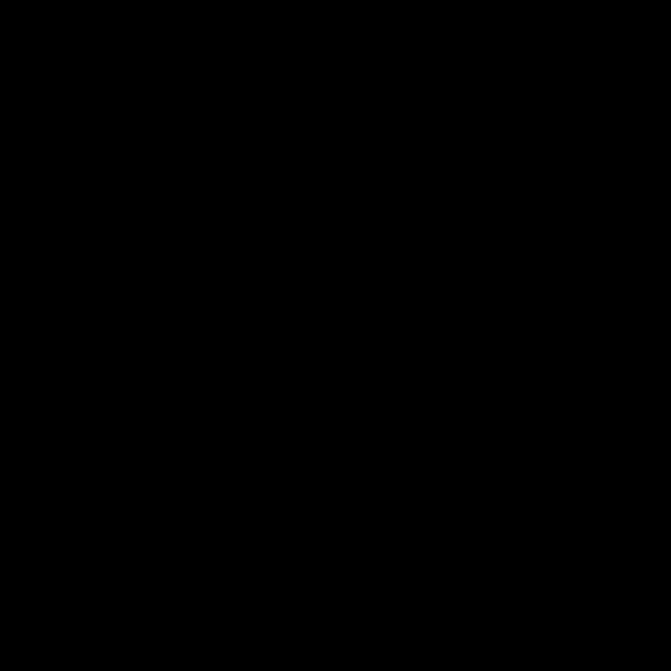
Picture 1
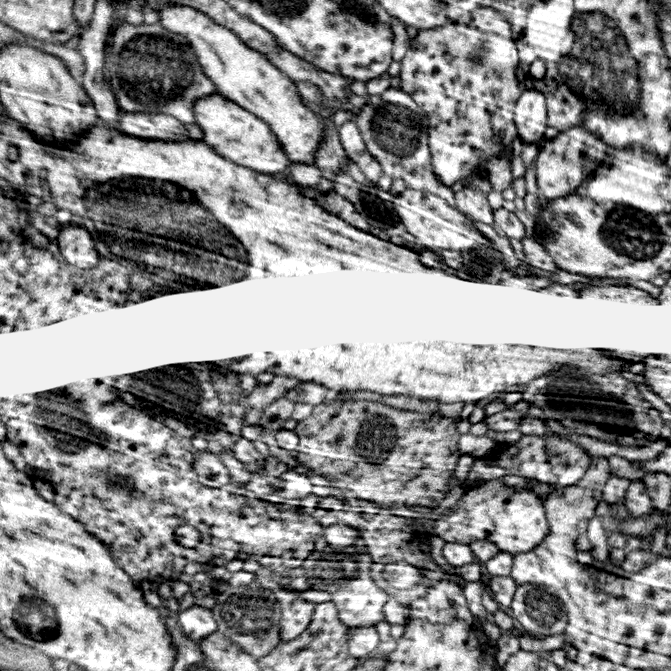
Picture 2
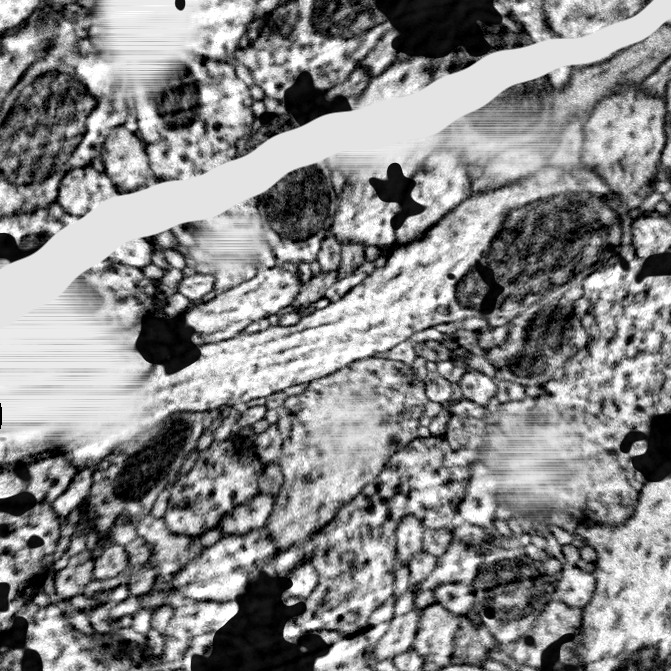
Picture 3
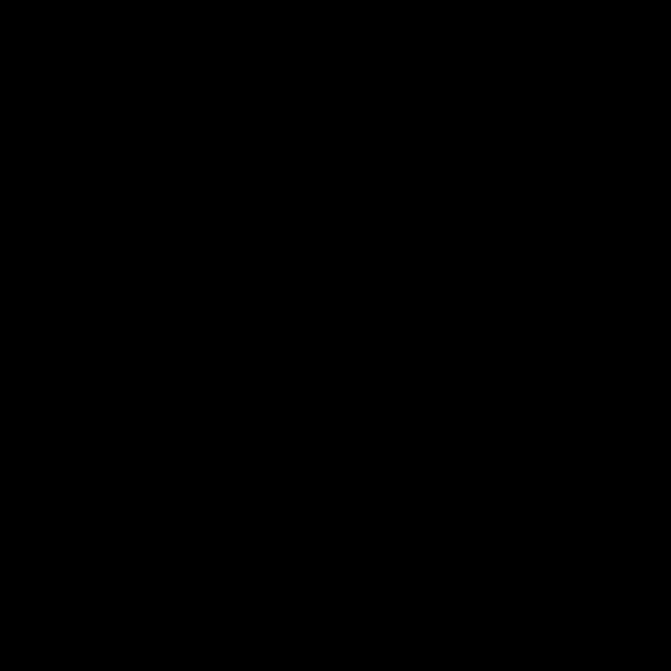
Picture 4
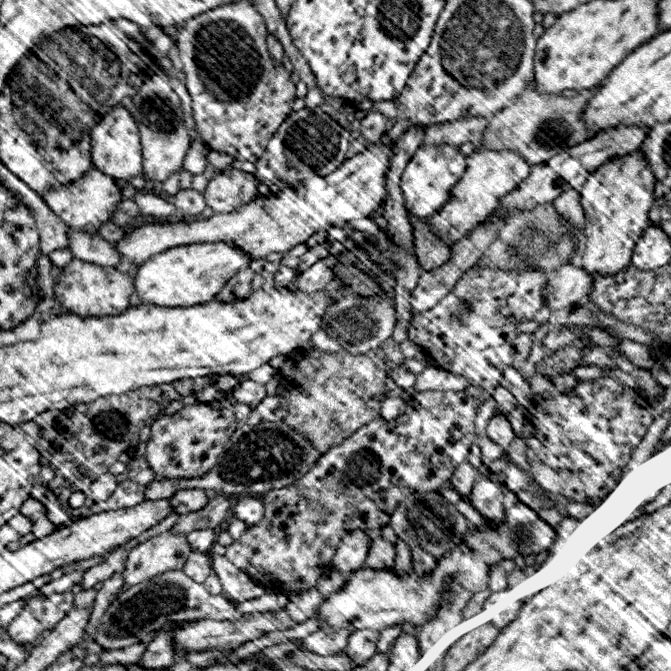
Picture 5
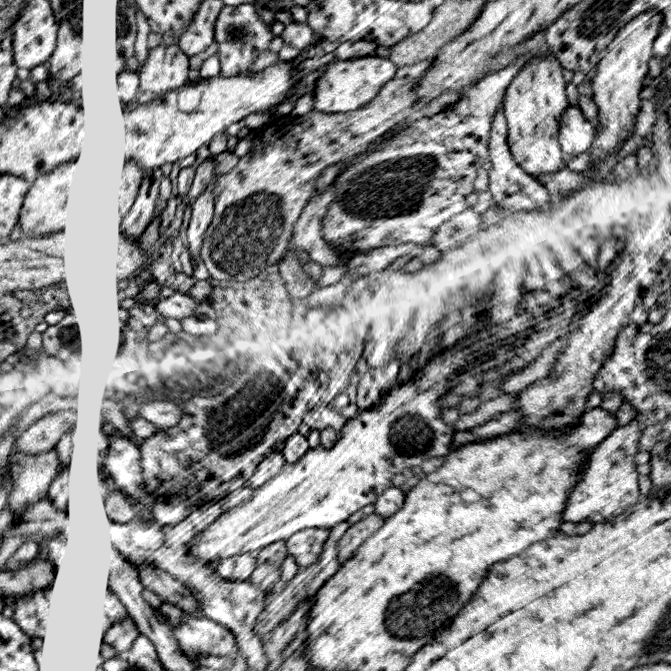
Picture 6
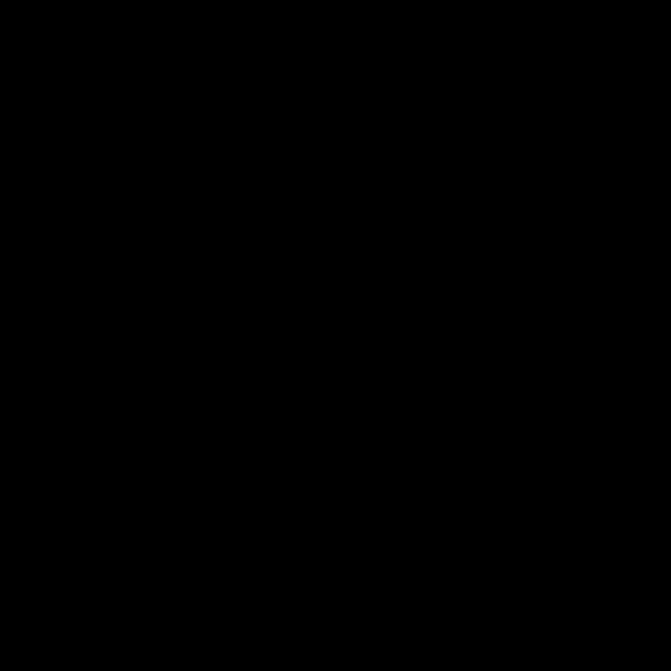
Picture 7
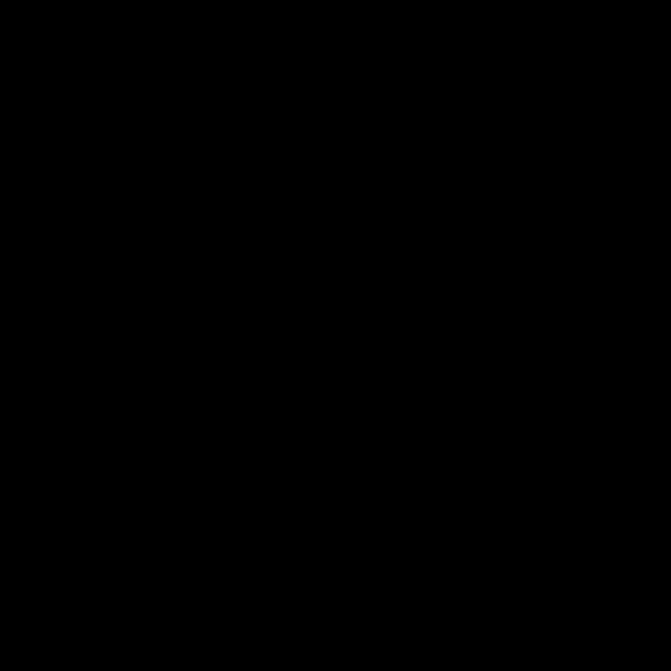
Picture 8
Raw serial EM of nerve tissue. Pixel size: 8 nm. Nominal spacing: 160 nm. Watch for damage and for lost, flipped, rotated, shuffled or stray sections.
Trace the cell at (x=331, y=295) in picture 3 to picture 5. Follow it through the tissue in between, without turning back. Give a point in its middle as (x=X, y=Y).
(x=320, y=277)

